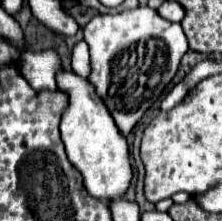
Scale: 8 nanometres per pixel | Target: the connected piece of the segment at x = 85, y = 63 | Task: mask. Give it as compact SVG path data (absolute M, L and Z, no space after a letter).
M79 40L75 46L73 46L73 70L79 74L79 76L85 76L89 74L89 48L83 40Z

